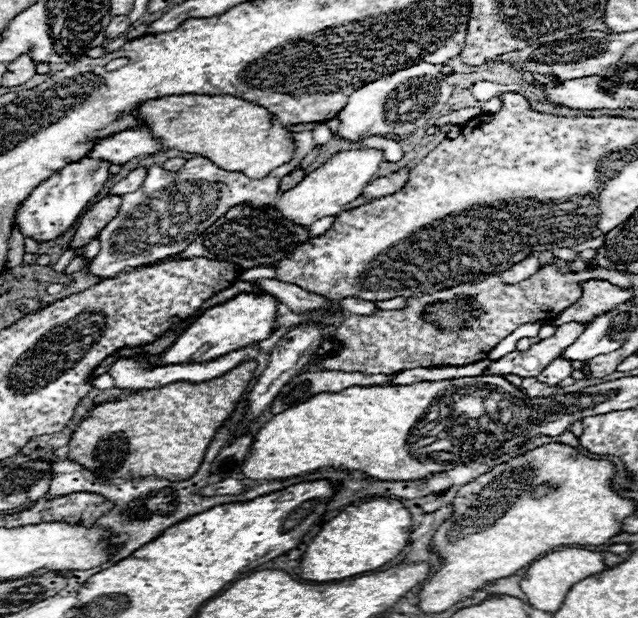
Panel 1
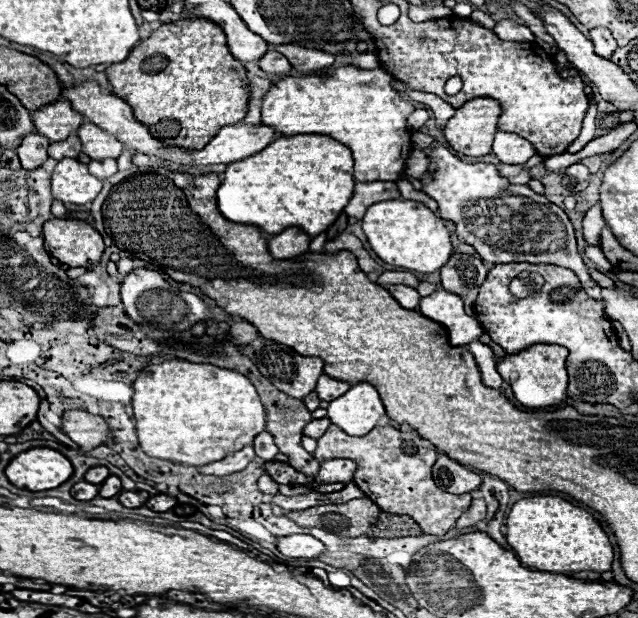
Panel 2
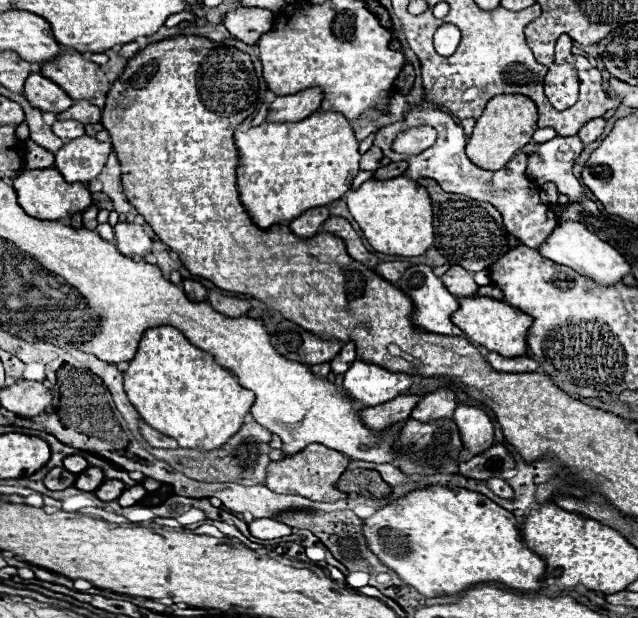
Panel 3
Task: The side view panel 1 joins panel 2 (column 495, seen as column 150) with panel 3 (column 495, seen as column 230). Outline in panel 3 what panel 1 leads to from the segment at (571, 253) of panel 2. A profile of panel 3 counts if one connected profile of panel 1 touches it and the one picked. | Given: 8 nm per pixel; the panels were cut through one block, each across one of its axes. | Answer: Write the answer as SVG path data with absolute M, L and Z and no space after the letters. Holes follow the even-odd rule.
M420 100L418 106L412 106L410 112L404 112L404 120L380 128L380 130L376 132L374 144L380 146L382 152L384 152L384 156L388 156L392 162L406 160L406 162L408 162L408 170L406 170L404 176L408 176L408 178L412 178L412 180L432 178L432 180L436 180L436 182L442 186L444 192L464 194L464 196L468 196L468 198L494 204L496 210L502 214L504 226L508 228L508 232L510 232L512 236L516 236L516 238L518 238L524 246L528 246L528 248L538 248L538 246L552 234L552 230L554 230L556 224L558 224L558 218L556 218L554 210L540 200L540 188L526 176L526 164L528 164L528 156L526 156L526 154L522 154L522 152L516 154L516 156L506 164L506 168L502 168L502 170L498 170L498 172L488 172L488 170L482 170L482 168L474 166L474 164L466 158L466 154L464 154L466 136L464 136L462 126L458 126L458 124L454 122L454 118L452 118L450 114L442 112L434 102ZM422 124L434 126L434 128L438 130L438 140L434 142L434 146L430 146L428 150L424 150L422 154L416 154L416 156L396 154L396 152L390 148L392 136L396 136L396 134L402 132L402 130L414 128L414 126L422 126Z

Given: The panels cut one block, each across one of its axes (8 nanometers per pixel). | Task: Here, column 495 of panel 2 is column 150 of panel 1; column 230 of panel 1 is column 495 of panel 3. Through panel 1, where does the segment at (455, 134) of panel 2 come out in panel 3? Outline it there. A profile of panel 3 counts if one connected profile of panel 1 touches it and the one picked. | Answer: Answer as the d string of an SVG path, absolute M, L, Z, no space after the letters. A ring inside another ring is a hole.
M510 94L494 96L486 104L484 114L476 120L474 132L466 144L466 154L476 166L496 172L504 168L510 162L510 158L532 140L532 134L538 128L536 122L538 110L528 96L510 96Z

